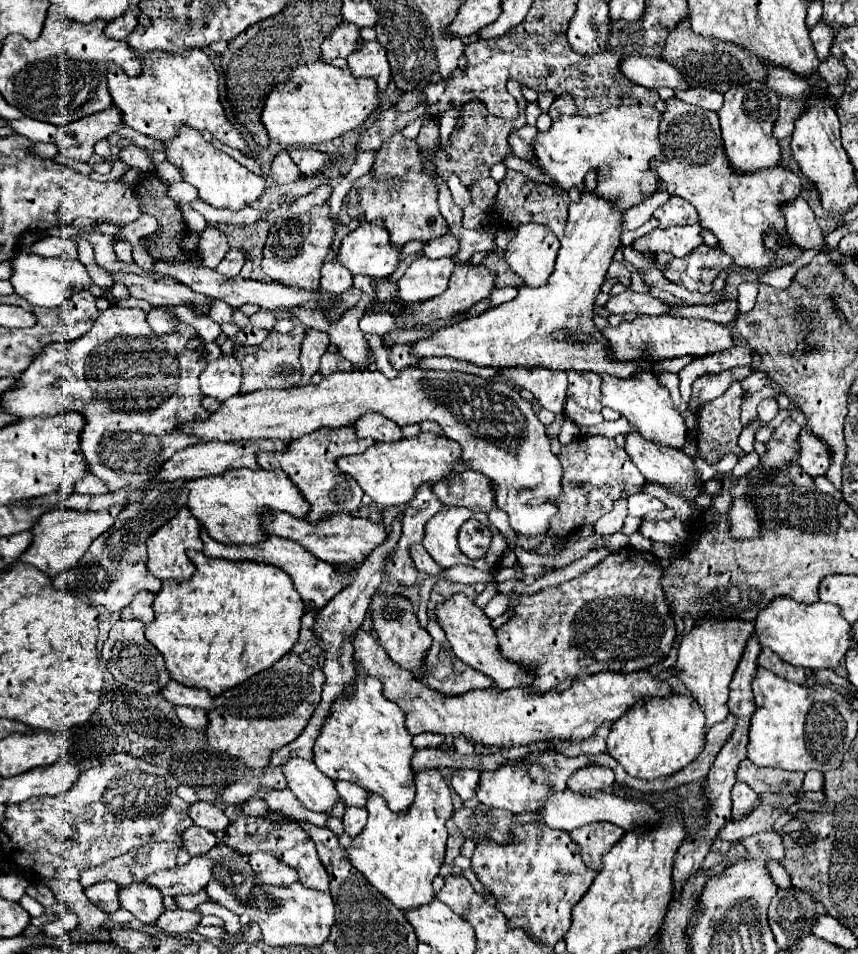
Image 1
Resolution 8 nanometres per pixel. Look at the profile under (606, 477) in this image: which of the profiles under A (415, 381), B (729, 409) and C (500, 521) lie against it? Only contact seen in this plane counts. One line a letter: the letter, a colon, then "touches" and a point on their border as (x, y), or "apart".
A: touches (548, 526)
B: apart
C: touches (513, 539)

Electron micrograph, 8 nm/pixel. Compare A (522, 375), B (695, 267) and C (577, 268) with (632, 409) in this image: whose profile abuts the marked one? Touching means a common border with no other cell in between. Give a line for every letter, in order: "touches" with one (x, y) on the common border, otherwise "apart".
A: apart
B: apart
C: touches (629, 377)

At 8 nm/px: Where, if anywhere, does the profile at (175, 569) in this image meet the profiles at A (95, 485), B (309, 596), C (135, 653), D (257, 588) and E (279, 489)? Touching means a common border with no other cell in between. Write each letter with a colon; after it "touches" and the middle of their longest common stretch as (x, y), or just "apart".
A: apart
B: touches (201, 539)
C: apart
D: touches (190, 561)
E: touches (194, 516)

